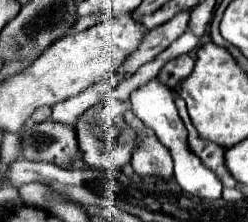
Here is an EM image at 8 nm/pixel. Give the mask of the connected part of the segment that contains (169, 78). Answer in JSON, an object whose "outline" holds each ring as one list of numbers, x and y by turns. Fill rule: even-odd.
{"outline":[[183,54,179,58,169,60,163,66,163,70,159,72,159,80,165,82,165,84,169,84,171,88,175,88,181,82,181,78,185,78,191,70,193,70,193,56]]}

